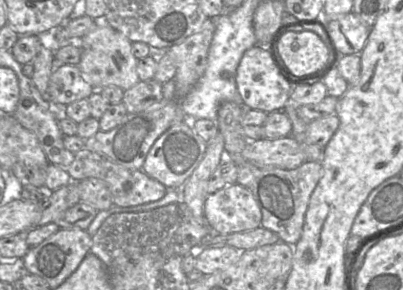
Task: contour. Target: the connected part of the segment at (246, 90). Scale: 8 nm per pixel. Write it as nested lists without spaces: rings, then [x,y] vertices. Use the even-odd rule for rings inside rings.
[[[255,45],[245,51],[236,73],[236,85],[243,106],[265,113],[283,111],[290,101],[292,86],[285,80],[272,60],[266,47]]]

